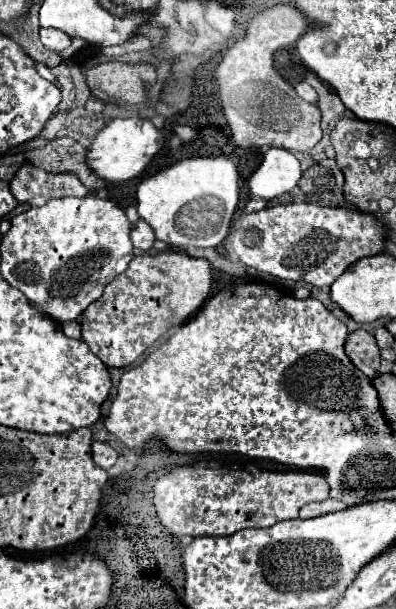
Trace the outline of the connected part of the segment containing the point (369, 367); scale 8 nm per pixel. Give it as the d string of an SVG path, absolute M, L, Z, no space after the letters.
M356 330L348 336L346 342L346 354L354 362L356 368L360 368L366 376L374 378L380 366L380 348L376 346L374 334L366 330Z

